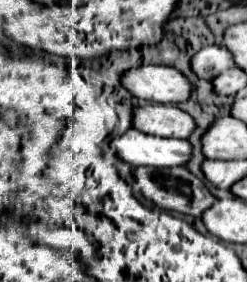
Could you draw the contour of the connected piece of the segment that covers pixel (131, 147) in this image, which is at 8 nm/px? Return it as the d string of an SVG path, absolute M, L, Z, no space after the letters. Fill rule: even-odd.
M128 129L122 135L110 141L110 147L118 159L136 167L136 165L150 165L150 167L176 167L184 165L190 155L192 147L184 139L164 139L154 135L144 135L136 129Z

